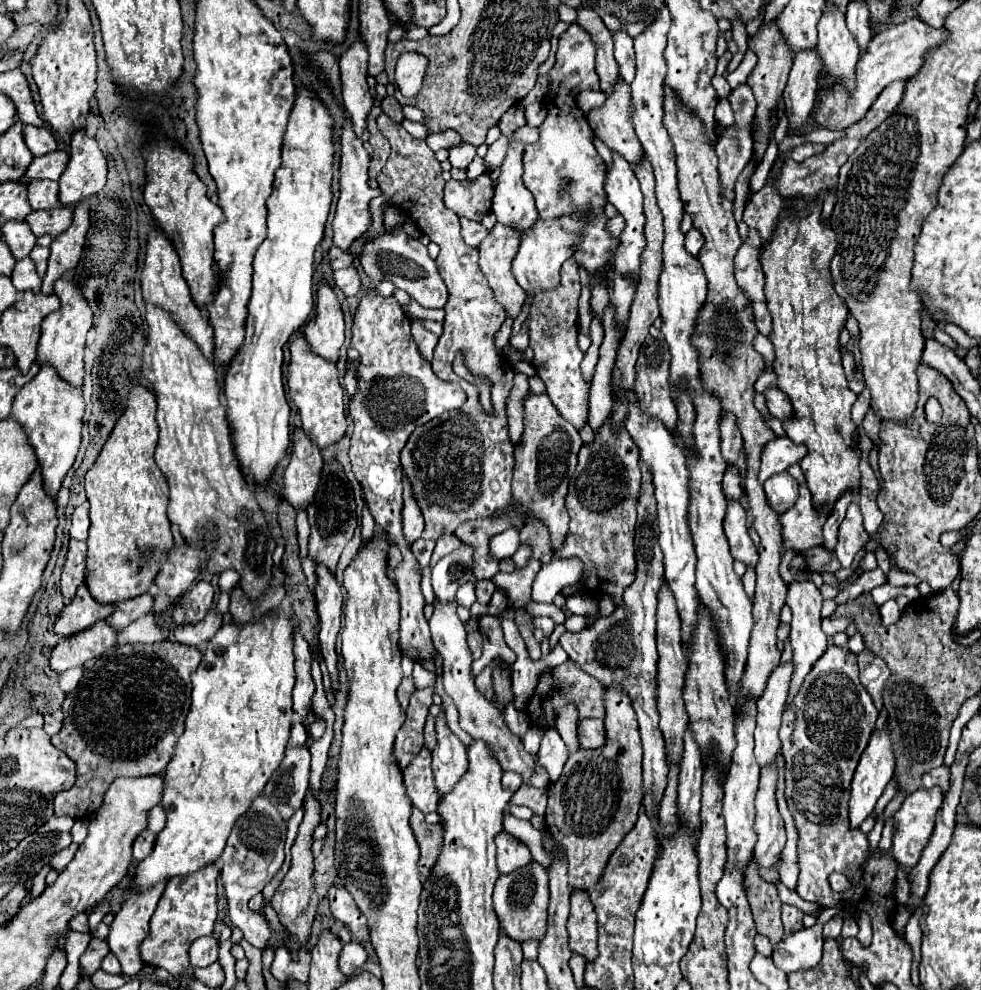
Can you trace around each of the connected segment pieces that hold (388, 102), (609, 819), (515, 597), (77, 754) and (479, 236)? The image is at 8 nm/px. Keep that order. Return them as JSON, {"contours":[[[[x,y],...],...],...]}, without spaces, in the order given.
{"contours":[[[[385,97],[381,101],[380,107],[382,112],[384,112],[386,116],[390,116],[394,122],[402,122],[402,120],[404,120],[404,114],[402,114],[402,106],[393,97]]],[[[610,684],[610,686],[604,686],[604,704],[606,704],[606,718],[604,718],[604,724],[606,724],[606,746],[600,748],[600,754],[582,754],[582,750],[572,754],[568,758],[566,766],[564,766],[564,772],[562,772],[560,780],[556,784],[548,786],[548,808],[546,808],[546,814],[544,814],[544,822],[548,824],[548,832],[552,832],[552,836],[556,836],[556,840],[560,840],[560,844],[564,844],[564,848],[568,848],[568,882],[570,882],[572,890],[592,890],[594,888],[594,884],[598,882],[598,878],[604,872],[604,866],[606,866],[610,854],[616,850],[616,846],[624,840],[624,836],[636,824],[636,818],[638,818],[638,812],[640,812],[640,806],[642,806],[642,744],[640,744],[638,720],[636,720],[634,708],[632,708],[632,700],[620,686],[616,688],[616,684]]],[[[530,560],[528,566],[522,570],[514,570],[510,574],[498,572],[492,578],[492,582],[508,592],[514,608],[524,608],[530,602],[530,588],[532,588],[532,582],[540,568],[542,568],[540,560]]],[[[164,640],[156,644],[116,646],[86,668],[80,684],[68,692],[64,700],[64,726],[52,736],[52,744],[66,752],[78,766],[76,784],[54,798],[56,816],[90,818],[102,806],[104,792],[116,776],[150,776],[164,772],[176,740],[184,730],[184,720],[190,710],[190,674],[198,668],[200,660],[202,654],[196,646]]],[[[460,220],[462,222],[462,238],[468,246],[478,246],[490,232],[480,224],[480,222],[472,222],[472,220]]]]}

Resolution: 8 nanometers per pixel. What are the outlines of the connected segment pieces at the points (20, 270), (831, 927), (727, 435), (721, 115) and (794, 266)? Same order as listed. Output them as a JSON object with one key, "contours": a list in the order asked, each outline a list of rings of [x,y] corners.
{"contours":[[[[24,258],[24,260],[16,262],[14,272],[12,272],[12,282],[14,282],[14,288],[18,292],[26,292],[26,290],[40,292],[40,286],[42,286],[42,280],[36,274],[36,268],[34,268],[30,258]]],[[[834,916],[823,926],[823,937],[836,939],[840,936],[840,930],[842,930],[842,918]]],[[[724,414],[720,422],[720,448],[722,456],[728,464],[736,464],[742,450],[742,436],[736,428],[736,420],[732,414]]],[[[727,98],[718,100],[715,108],[715,118],[725,128],[734,124],[734,114]]],[[[810,200],[804,212],[782,216],[782,222],[776,228],[774,238],[760,256],[760,262],[766,274],[766,298],[774,326],[770,340],[776,352],[774,370],[778,374],[778,388],[790,396],[794,406],[794,420],[784,420],[784,428],[790,440],[808,446],[808,454],[800,460],[800,466],[806,472],[814,504],[828,502],[832,506],[846,490],[858,490],[860,458],[850,448],[856,434],[856,424],[850,418],[850,408],[856,402],[856,394],[848,388],[848,380],[842,370],[838,342],[840,330],[848,316],[848,308],[832,286],[830,260],[836,252],[836,236],[830,228],[820,226],[822,210],[820,206],[822,206],[820,200]]]]}

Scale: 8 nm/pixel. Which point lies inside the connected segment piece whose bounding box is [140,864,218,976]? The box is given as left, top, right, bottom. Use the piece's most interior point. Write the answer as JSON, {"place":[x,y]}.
{"place":[187,910]}

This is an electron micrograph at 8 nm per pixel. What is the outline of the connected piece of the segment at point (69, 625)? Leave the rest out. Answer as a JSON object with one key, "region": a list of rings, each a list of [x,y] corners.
{"region":[[[82,584],[74,596],[74,600],[62,610],[60,618],[54,624],[54,632],[62,634],[62,636],[72,636],[80,630],[90,628],[94,622],[110,616],[114,612],[116,604],[102,604],[96,602],[90,592],[88,586]]]}

